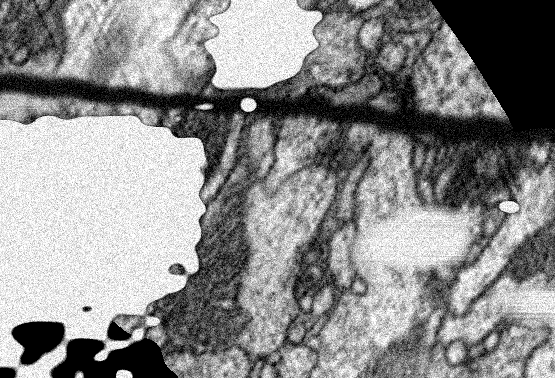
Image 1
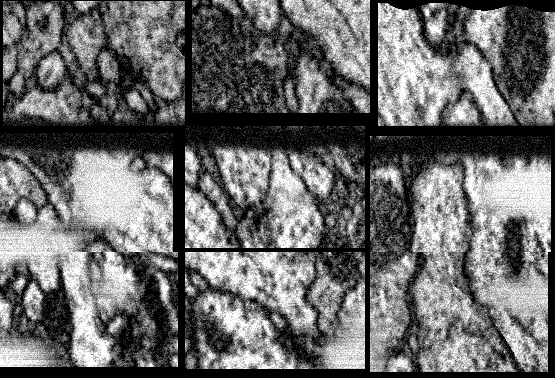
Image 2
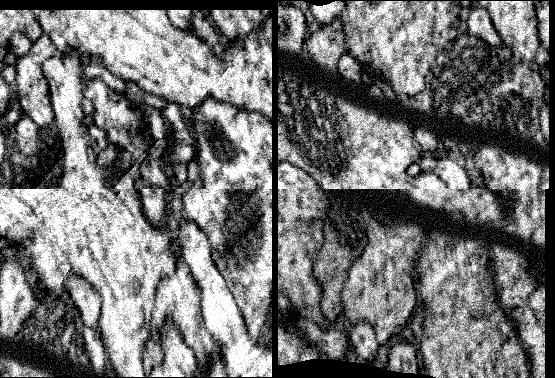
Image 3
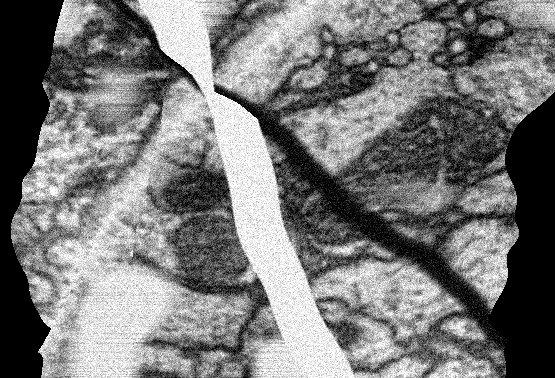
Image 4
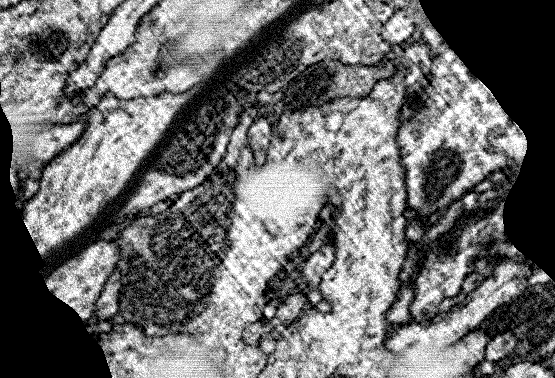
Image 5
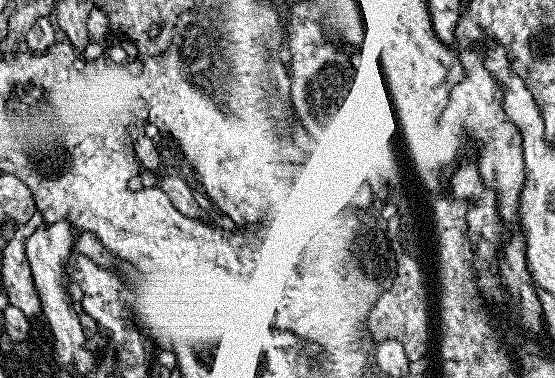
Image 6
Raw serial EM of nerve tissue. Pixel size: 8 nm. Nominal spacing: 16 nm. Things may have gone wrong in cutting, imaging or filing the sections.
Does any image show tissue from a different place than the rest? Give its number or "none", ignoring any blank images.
none

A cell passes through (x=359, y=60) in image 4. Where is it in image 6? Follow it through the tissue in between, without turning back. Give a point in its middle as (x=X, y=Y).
(x=145, y=150)

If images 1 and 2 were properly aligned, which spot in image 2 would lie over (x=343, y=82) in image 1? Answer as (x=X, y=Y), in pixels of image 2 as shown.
(x=346, y=303)

